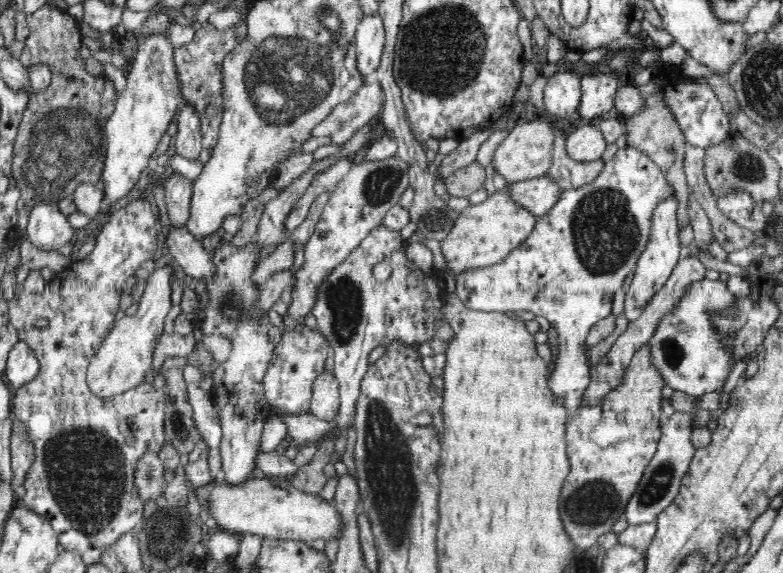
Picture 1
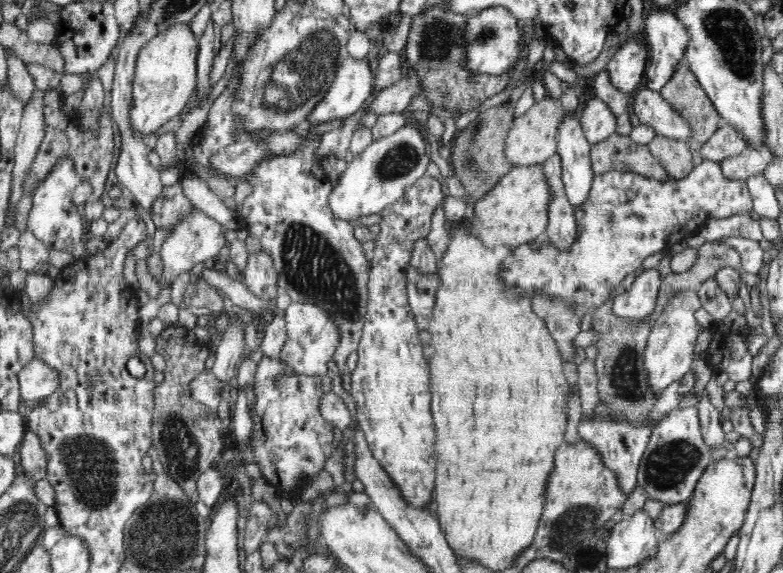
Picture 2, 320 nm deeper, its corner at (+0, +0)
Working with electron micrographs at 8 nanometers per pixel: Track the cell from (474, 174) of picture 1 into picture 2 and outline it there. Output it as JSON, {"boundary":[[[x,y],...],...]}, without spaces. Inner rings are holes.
{"boundary":[[[511,101],[502,102],[478,114],[473,122],[456,133],[449,160],[451,169],[464,186],[466,193],[474,200],[480,200],[513,168],[505,155],[505,140],[515,119],[515,105]]]}

